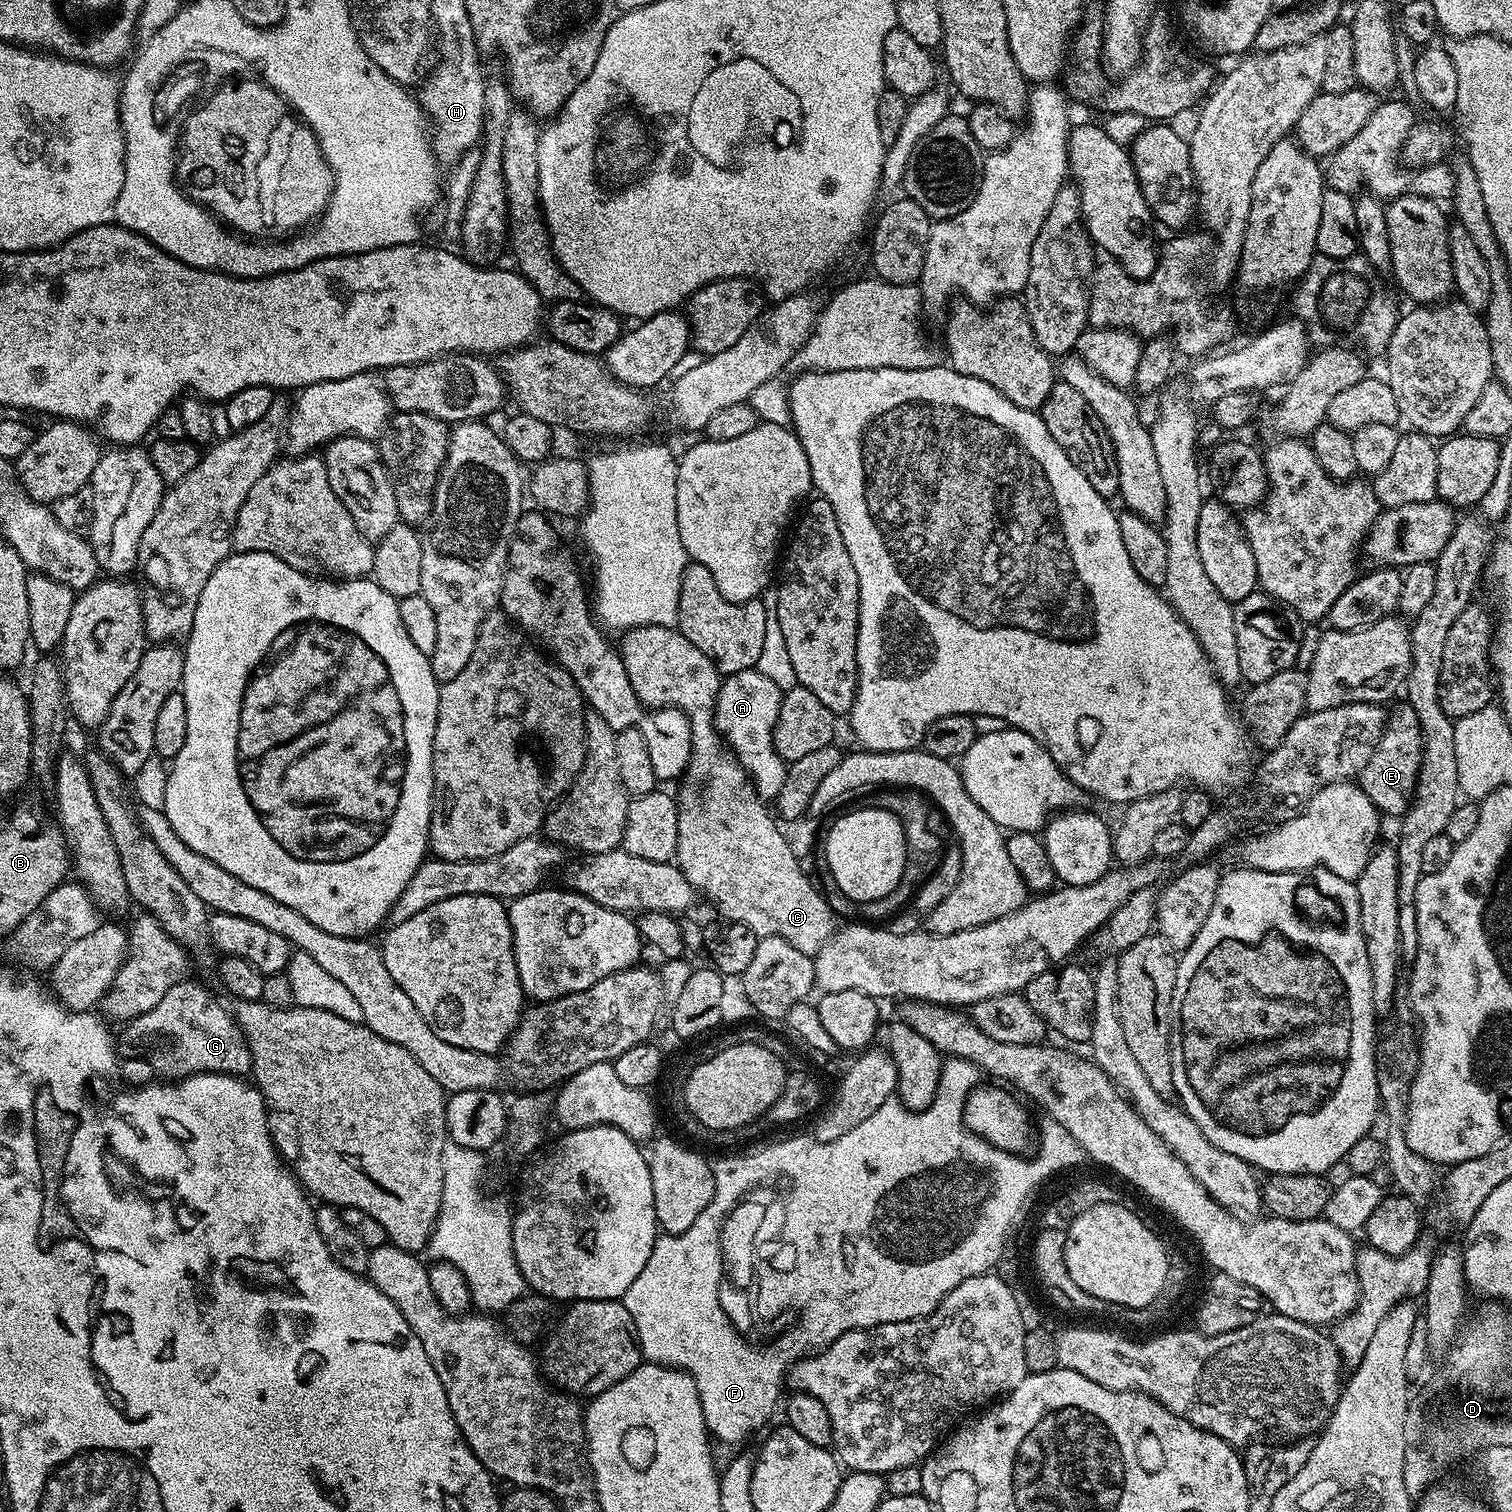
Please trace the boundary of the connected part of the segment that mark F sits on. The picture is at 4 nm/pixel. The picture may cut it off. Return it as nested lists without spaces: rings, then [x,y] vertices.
[[[780,1138],[775,1142],[766,1143],[765,1148],[760,1148],[757,1152],[746,1153],[740,1164],[736,1164],[732,1156],[724,1156],[721,1160],[713,1159],[711,1165],[714,1174],[714,1198],[708,1203],[706,1210],[702,1210],[702,1214],[694,1218],[694,1226],[690,1226],[690,1230],[673,1236],[657,1235],[654,1250],[650,1250],[650,1258],[646,1258],[646,1266],[642,1266],[642,1274],[638,1274],[638,1278],[634,1278],[632,1283],[634,1293],[636,1292],[632,1317],[638,1330],[643,1359],[654,1364],[666,1364],[669,1368],[678,1368],[692,1377],[700,1395],[706,1426],[711,1439],[717,1445],[740,1444],[743,1440],[750,1439],[771,1418],[772,1411],[776,1408],[776,1399],[780,1396],[782,1377],[789,1365],[808,1354],[808,1342],[812,1336],[810,1330],[798,1323],[795,1327],[789,1327],[783,1335],[776,1336],[780,1341],[780,1348],[772,1348],[768,1356],[760,1356],[760,1352],[752,1352],[755,1343],[735,1332],[719,1302],[722,1287],[720,1232],[723,1230],[724,1220],[736,1204],[749,1192],[761,1187],[769,1177],[792,1176],[794,1160],[790,1156],[776,1154],[776,1145],[779,1148],[792,1148],[787,1138]]]

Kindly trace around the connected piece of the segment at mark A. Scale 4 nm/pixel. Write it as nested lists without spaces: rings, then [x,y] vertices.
[[[749,670],[725,675],[716,699],[716,729],[755,784],[757,796],[768,802],[775,801],[788,773],[786,762],[774,750],[772,741],[781,695],[781,688],[774,686],[770,678],[761,672]]]

